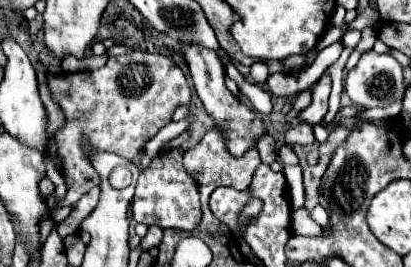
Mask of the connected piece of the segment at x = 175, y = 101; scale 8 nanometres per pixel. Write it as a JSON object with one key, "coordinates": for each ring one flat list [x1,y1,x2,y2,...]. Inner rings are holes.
{"coordinates":[[144,51,110,57,104,67,94,71,50,75,50,91,66,115,66,123,58,131,56,139,62,159,62,177,68,187,68,195,60,203,48,200,52,217,54,209,59,212,61,207,74,207,84,193,100,183,99,175,84,155,82,143,85,138,94,149,110,151,126,161,132,161,144,143,172,121,174,109,178,105,188,105,192,97,188,79,174,61,164,55]]}

